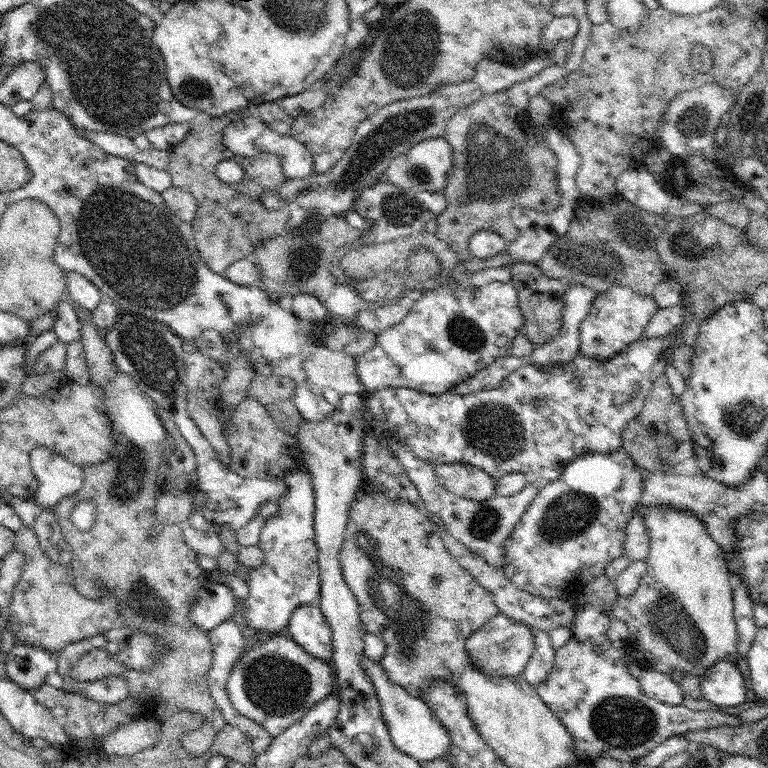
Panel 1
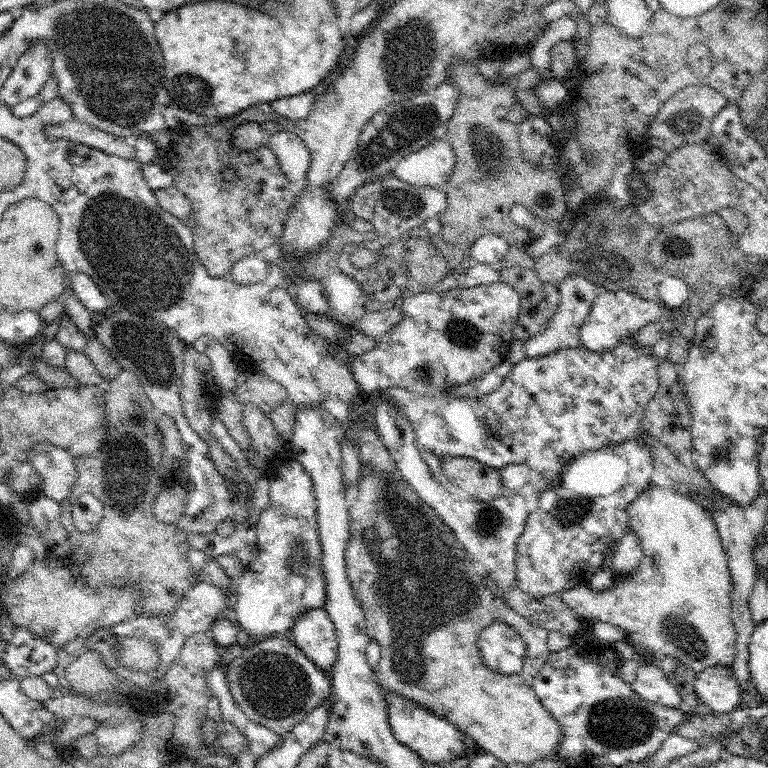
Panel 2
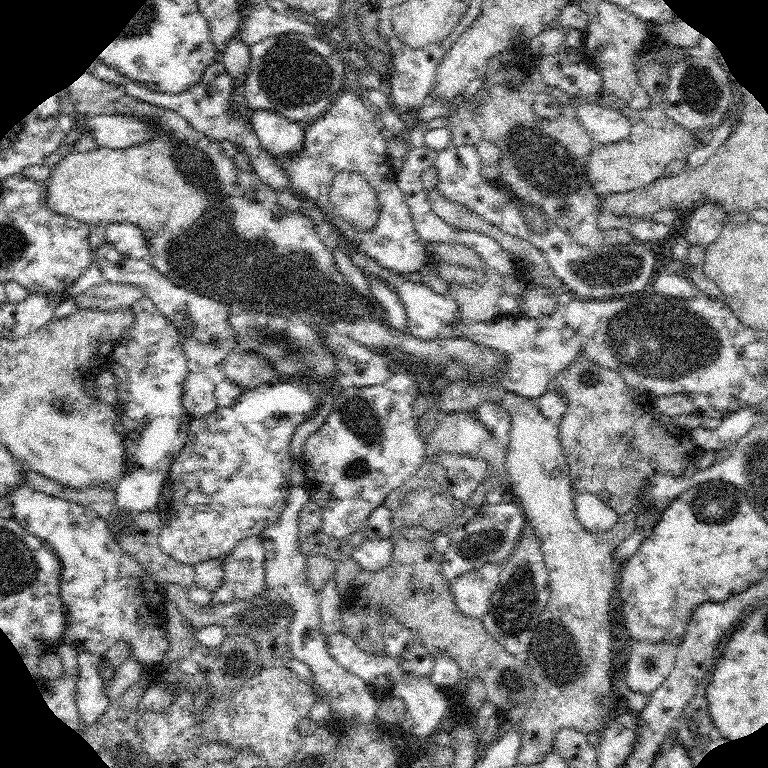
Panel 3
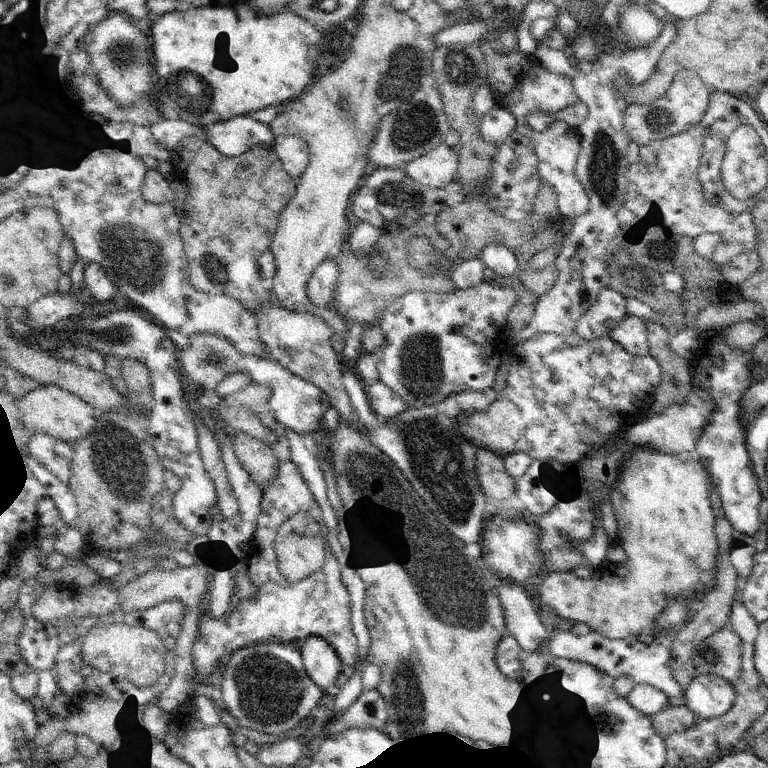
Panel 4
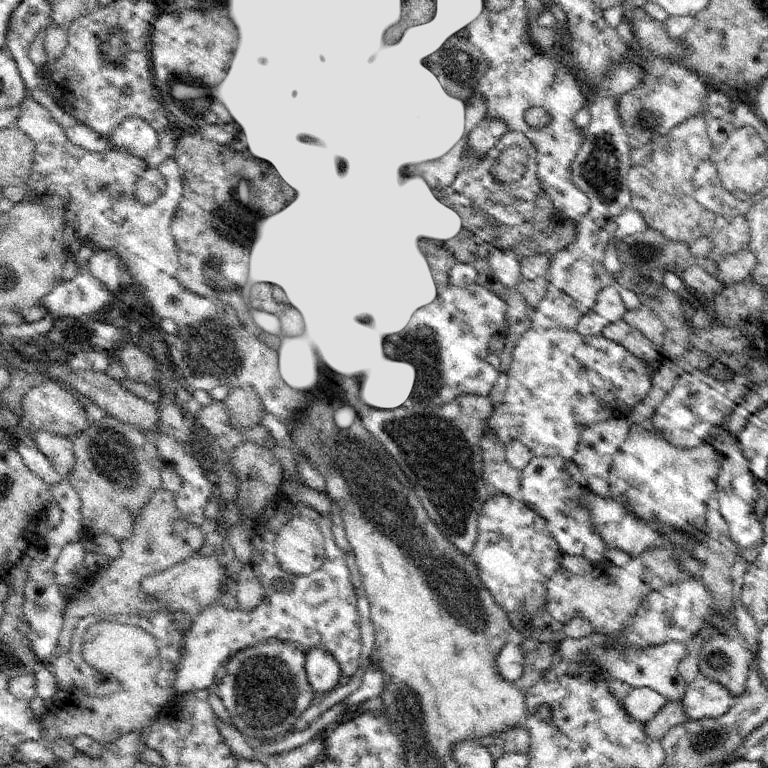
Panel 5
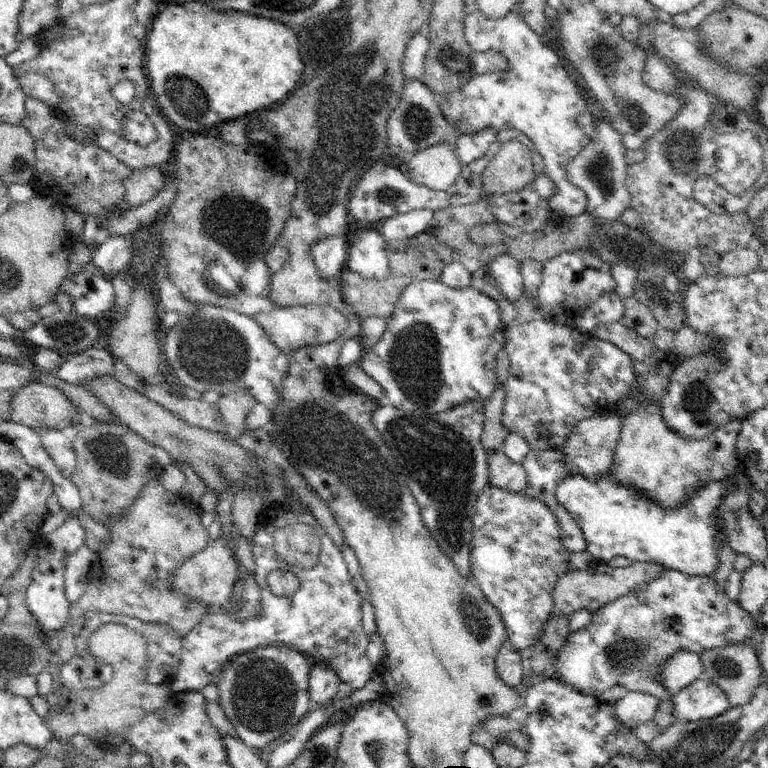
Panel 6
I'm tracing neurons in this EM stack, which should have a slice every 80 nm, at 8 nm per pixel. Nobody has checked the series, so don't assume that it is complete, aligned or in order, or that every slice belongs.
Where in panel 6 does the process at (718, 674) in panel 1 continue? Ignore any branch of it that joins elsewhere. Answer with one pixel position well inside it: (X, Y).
(701, 700)

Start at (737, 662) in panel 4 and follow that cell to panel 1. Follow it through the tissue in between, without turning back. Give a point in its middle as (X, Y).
(682, 618)

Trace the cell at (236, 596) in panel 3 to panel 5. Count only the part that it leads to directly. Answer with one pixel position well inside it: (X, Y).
(609, 308)

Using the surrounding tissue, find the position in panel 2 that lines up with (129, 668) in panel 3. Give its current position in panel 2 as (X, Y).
(758, 308)

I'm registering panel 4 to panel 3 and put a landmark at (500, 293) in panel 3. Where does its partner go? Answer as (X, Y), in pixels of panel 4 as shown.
(237, 388)

